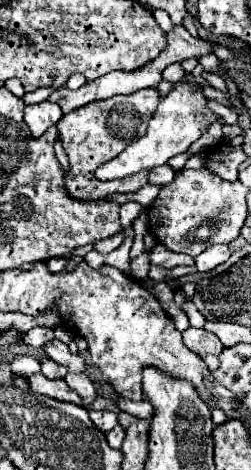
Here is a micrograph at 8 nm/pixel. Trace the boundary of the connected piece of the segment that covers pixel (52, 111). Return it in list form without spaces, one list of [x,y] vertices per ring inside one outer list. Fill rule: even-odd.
[[[44,101],[38,105],[26,105],[24,109],[24,121],[30,127],[32,137],[40,137],[48,127],[56,125],[60,117],[62,117],[62,111],[52,101]]]

